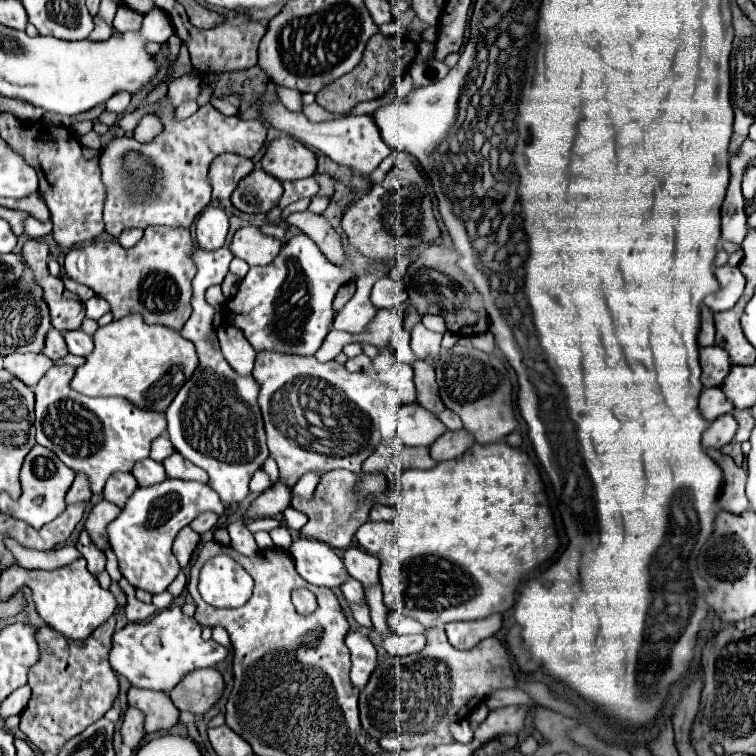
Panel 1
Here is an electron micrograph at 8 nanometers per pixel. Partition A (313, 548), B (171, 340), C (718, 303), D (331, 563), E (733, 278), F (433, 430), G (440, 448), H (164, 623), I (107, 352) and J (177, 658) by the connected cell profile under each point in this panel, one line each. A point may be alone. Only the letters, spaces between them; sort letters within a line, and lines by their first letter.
A D
B I
C E
F
G
H J

